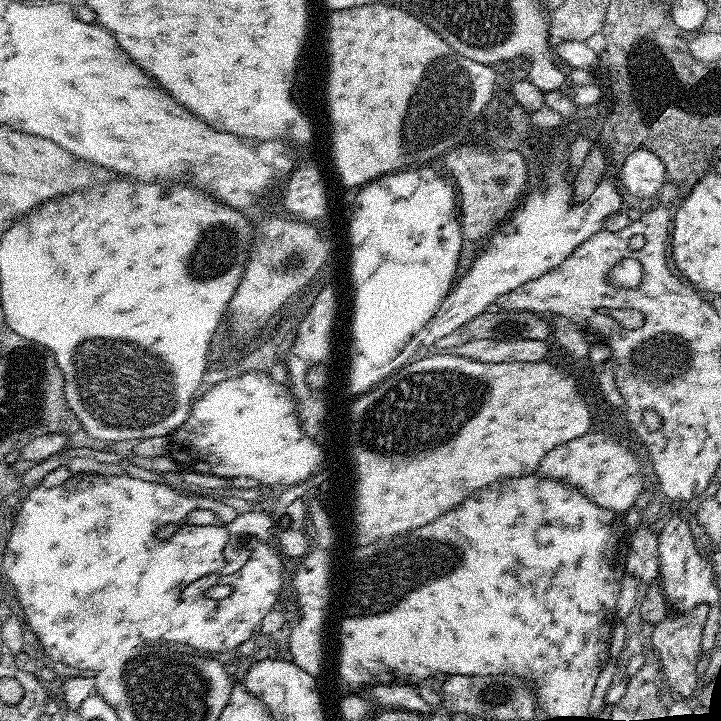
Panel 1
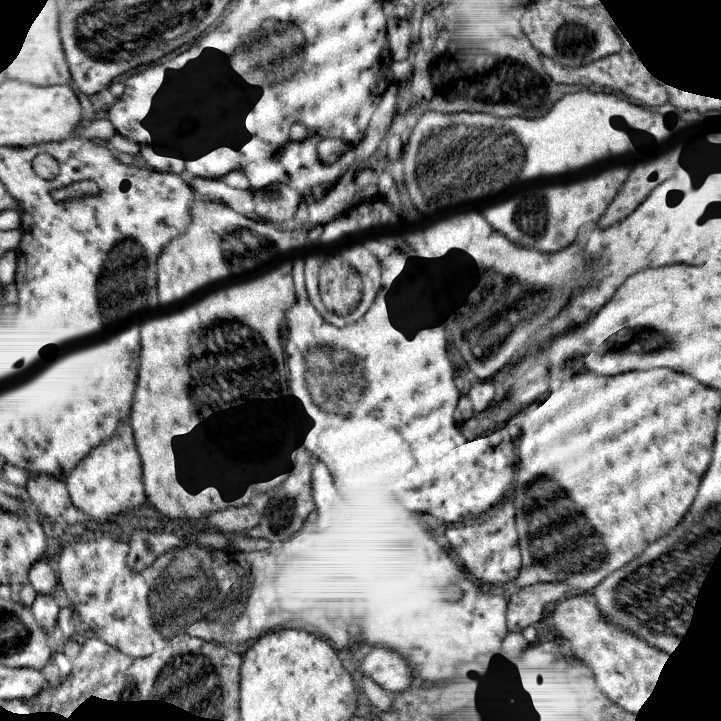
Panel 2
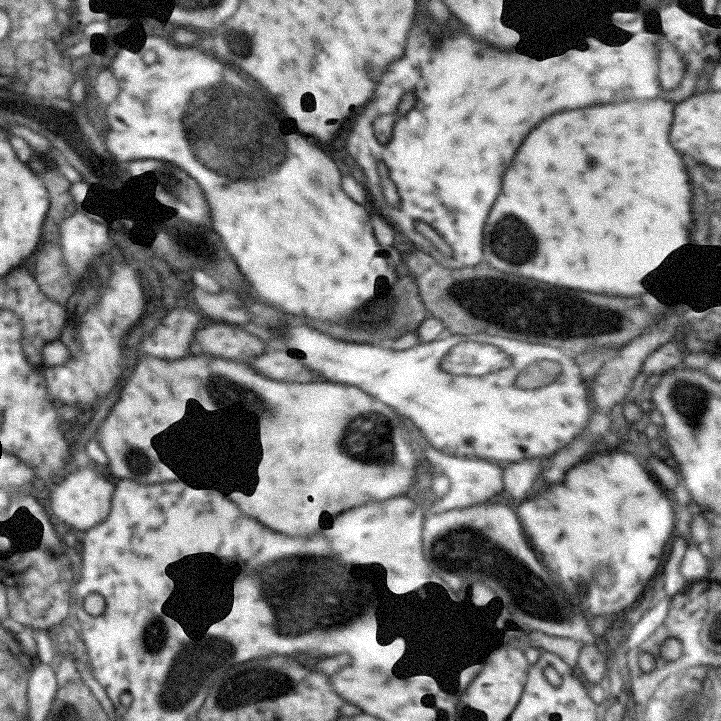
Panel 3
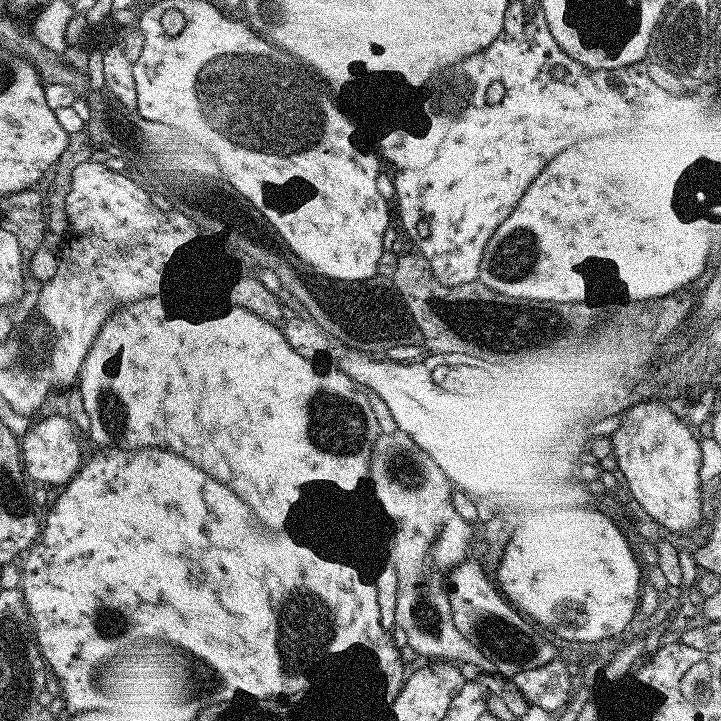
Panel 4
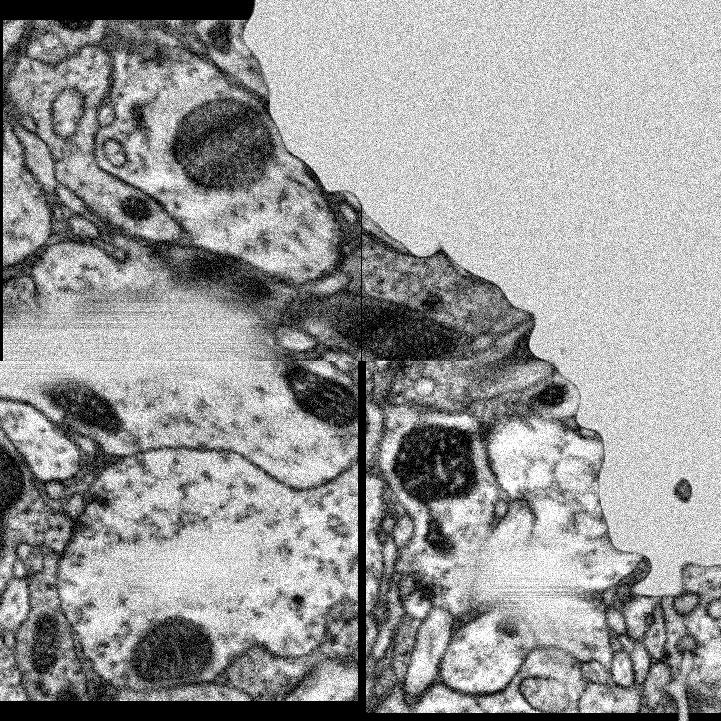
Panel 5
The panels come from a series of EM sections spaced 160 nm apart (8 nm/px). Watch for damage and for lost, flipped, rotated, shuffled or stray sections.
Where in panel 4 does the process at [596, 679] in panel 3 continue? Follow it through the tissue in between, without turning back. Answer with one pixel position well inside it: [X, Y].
[545, 688]

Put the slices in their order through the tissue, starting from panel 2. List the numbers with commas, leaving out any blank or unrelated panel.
2, 1, 3, 4, 5

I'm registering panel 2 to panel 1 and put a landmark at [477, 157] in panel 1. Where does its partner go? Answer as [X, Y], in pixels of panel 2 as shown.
[501, 562]

